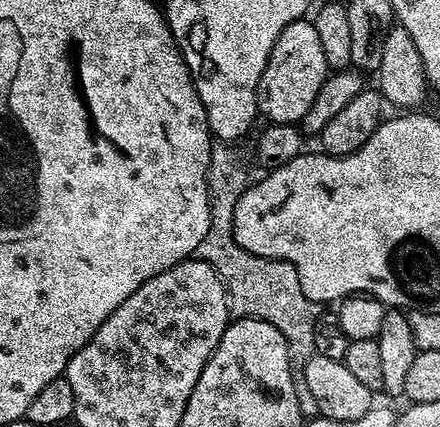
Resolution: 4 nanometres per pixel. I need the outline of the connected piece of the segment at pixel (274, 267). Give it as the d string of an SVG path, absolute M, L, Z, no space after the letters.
M224 144L212 148L212 167L208 170L212 219L210 232L206 232L206 240L199 248L199 257L216 269L216 275L224 283L231 313L236 318L257 318L274 324L286 340L293 363L303 364L314 353L314 324L322 313L321 307L304 295L291 262L256 256L236 242L232 235L232 213L238 196L249 186L250 177L247 168L236 162L228 150L231 149Z

